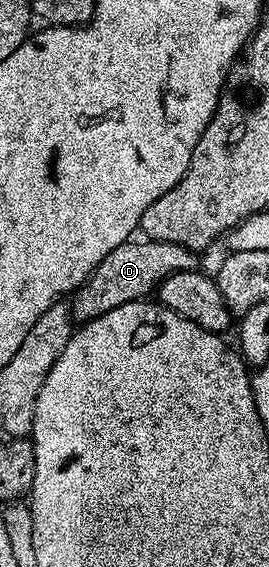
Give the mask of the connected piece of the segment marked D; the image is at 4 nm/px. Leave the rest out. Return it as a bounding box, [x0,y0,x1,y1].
[69,238,199,323]

